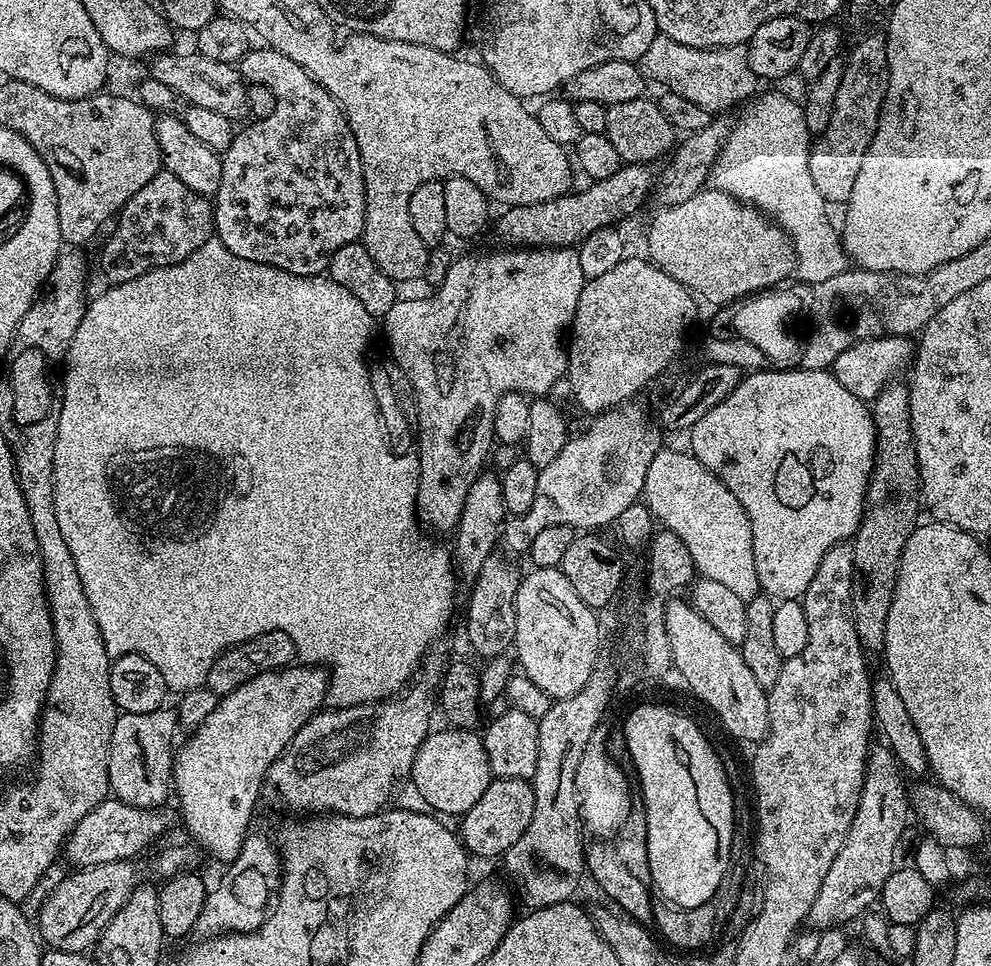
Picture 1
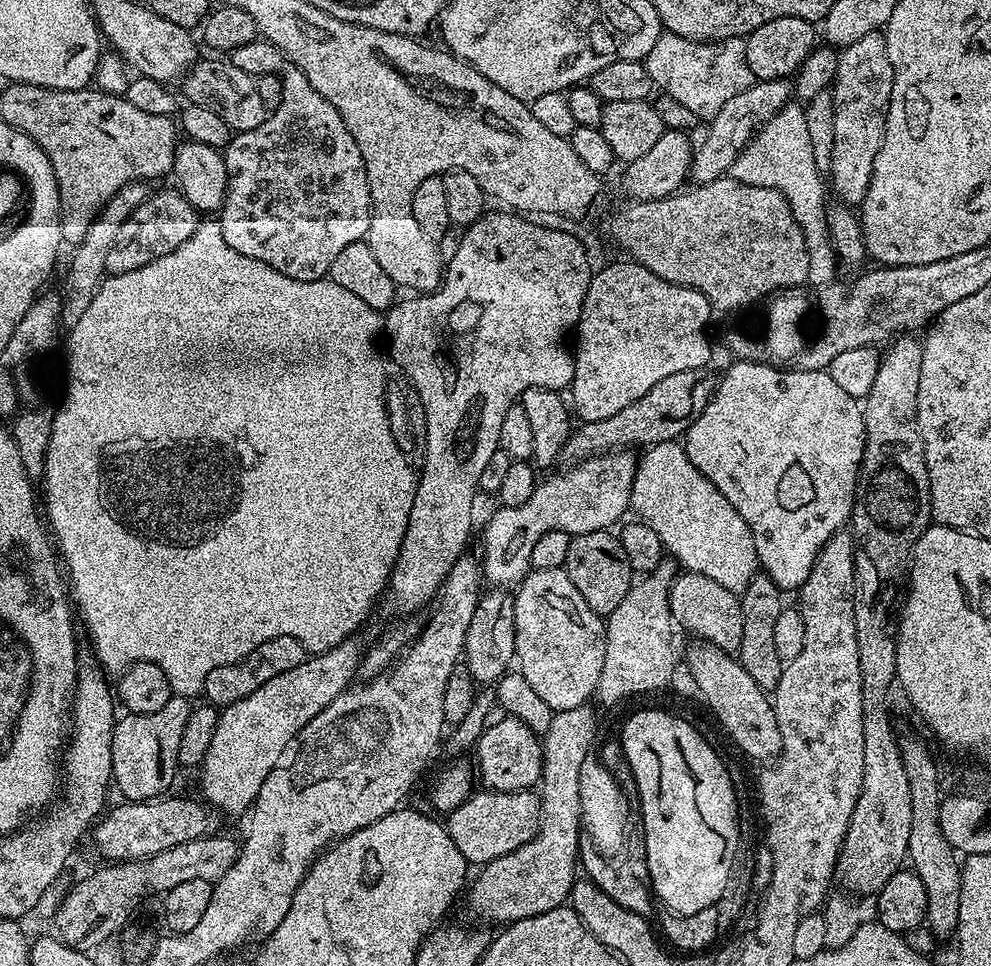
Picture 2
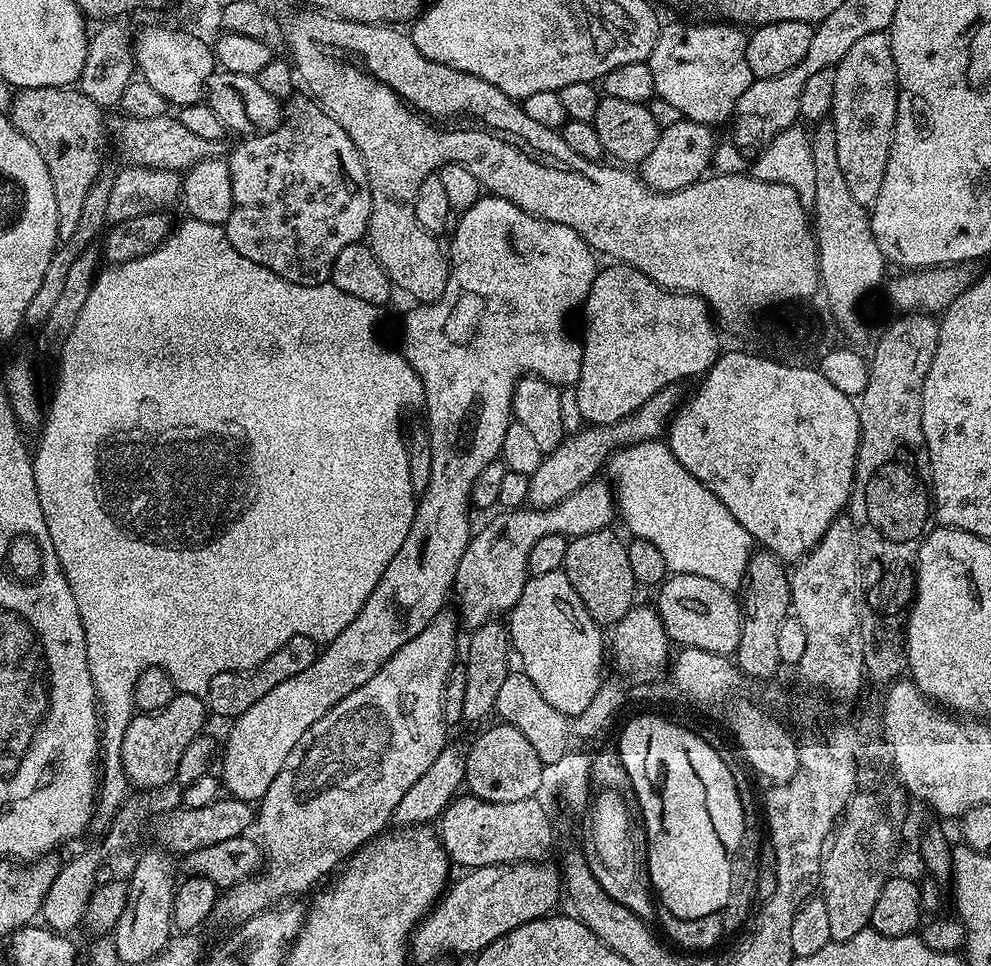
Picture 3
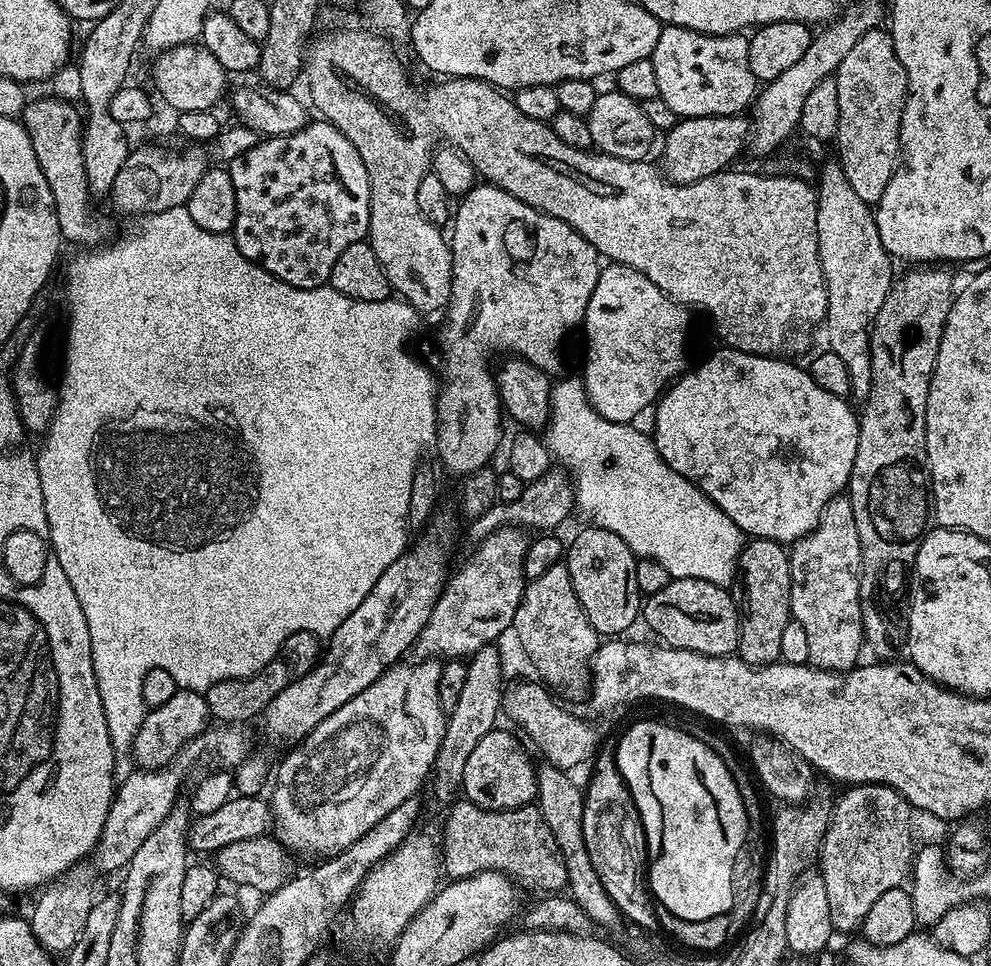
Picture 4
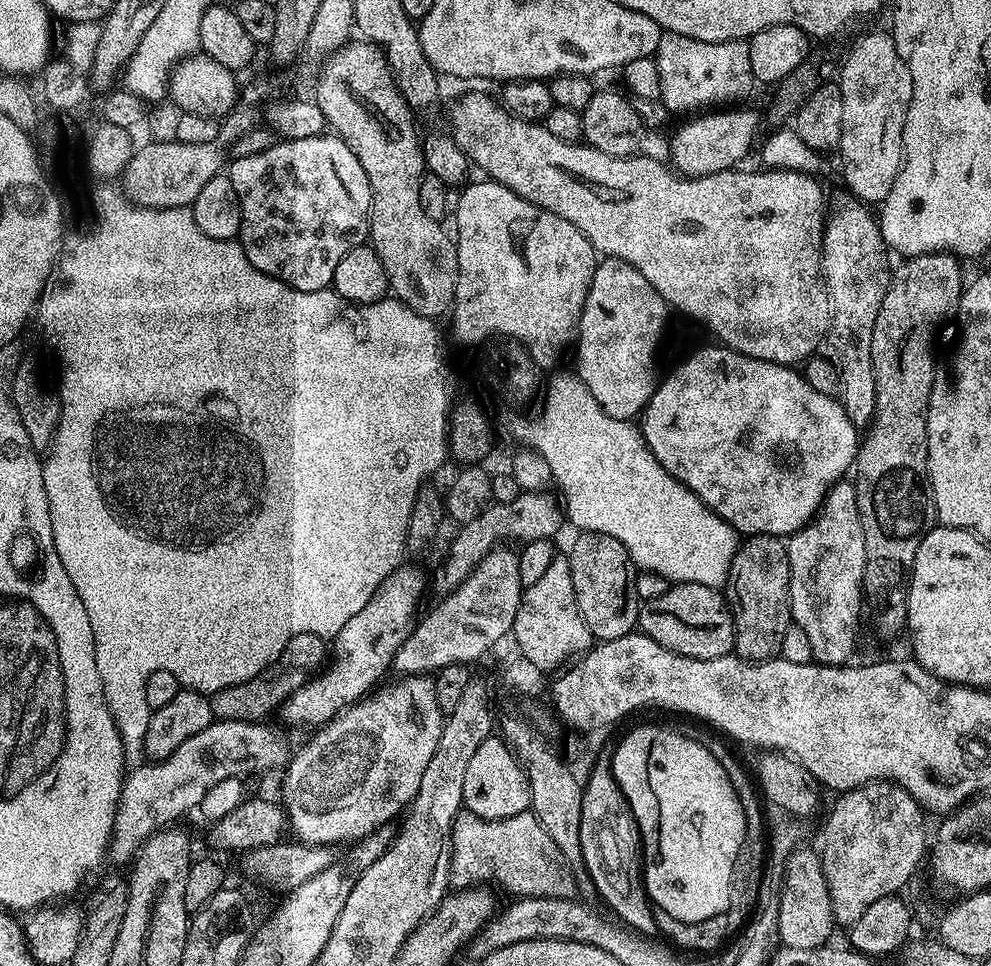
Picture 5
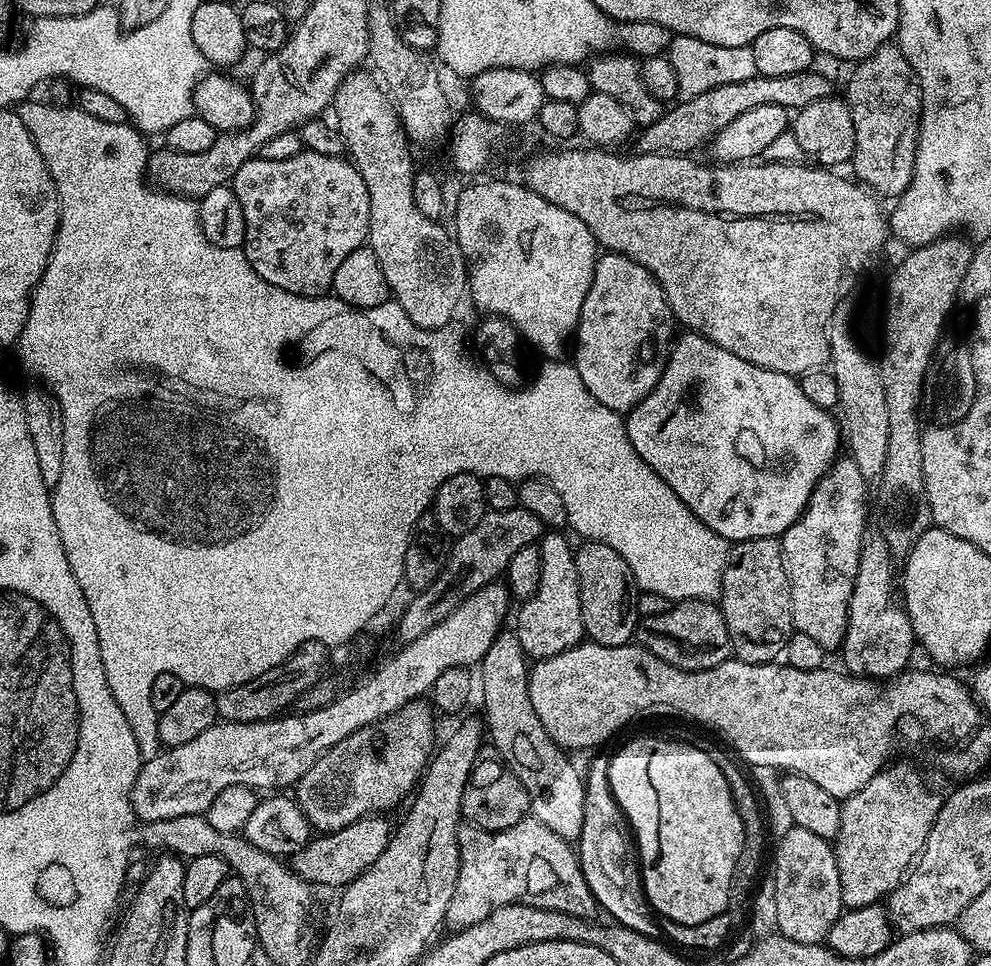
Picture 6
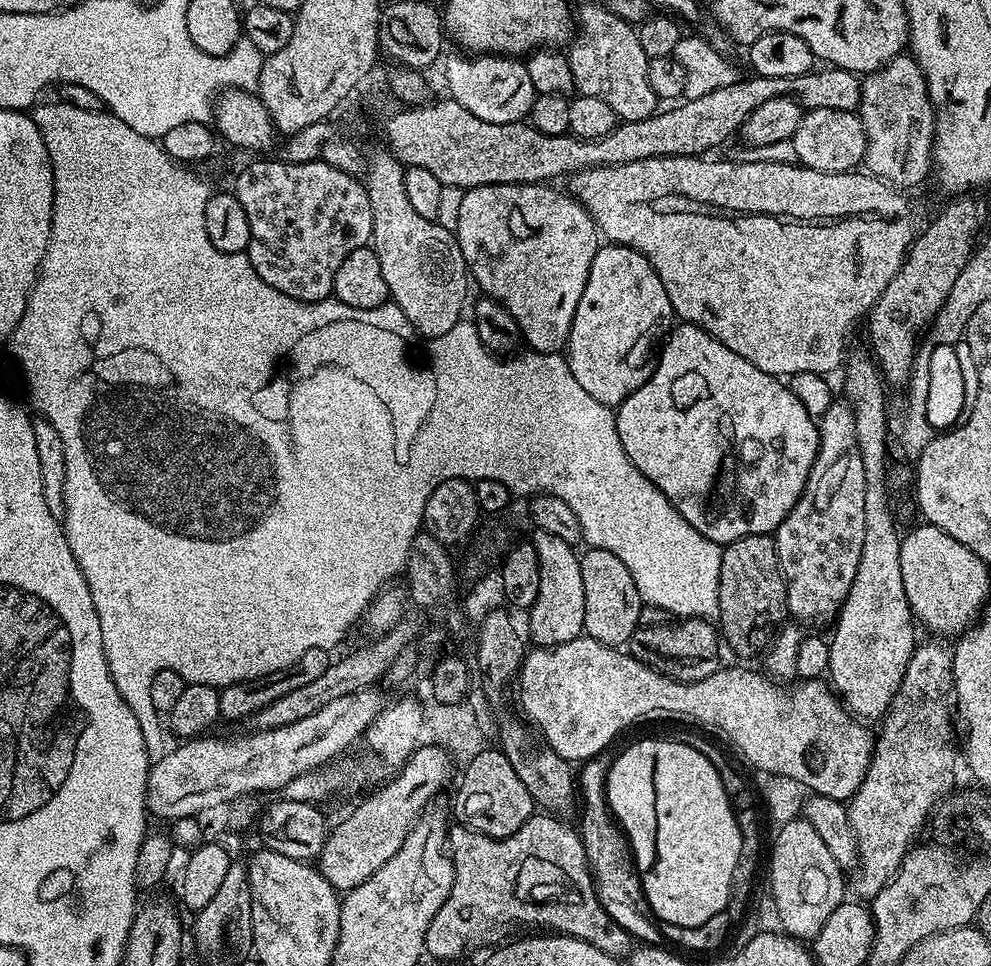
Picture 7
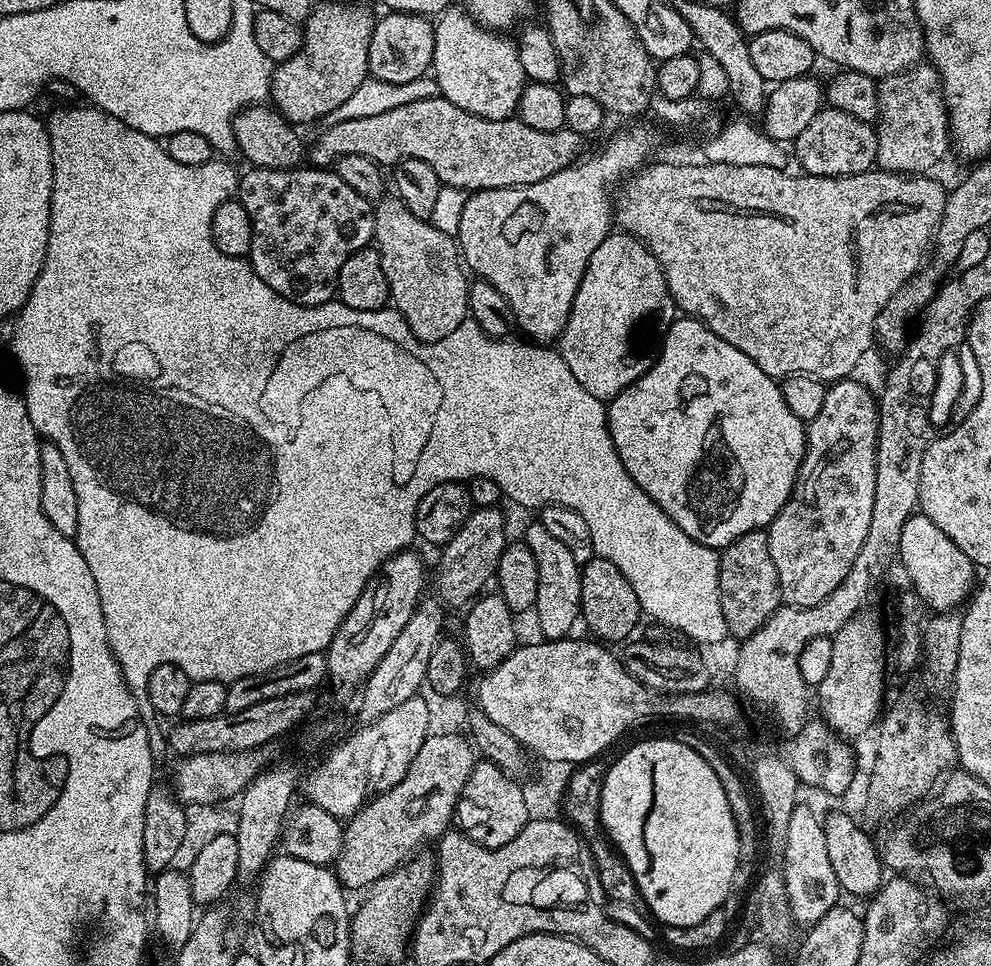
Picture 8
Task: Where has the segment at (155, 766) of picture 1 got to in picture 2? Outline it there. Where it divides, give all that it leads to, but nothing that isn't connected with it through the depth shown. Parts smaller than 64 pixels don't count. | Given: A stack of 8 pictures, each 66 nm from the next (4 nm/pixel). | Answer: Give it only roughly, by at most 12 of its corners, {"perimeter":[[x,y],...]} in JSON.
{"perimeter":[[174,694],[112,732],[112,779],[125,801],[163,797],[181,767],[192,709]]}

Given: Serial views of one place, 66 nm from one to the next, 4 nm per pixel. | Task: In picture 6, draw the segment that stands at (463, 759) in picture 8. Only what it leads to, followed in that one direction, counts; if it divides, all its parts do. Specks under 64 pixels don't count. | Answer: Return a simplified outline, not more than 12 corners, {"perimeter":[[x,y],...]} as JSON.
{"perimeter":[[378,816],[320,835],[295,853],[309,882],[344,886],[380,857]]}

